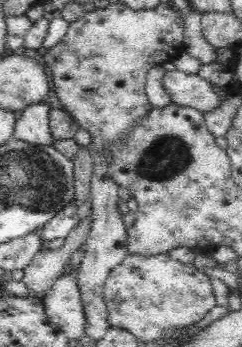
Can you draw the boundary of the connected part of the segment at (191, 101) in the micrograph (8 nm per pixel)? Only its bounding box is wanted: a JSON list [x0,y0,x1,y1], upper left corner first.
[162,69,226,114]

